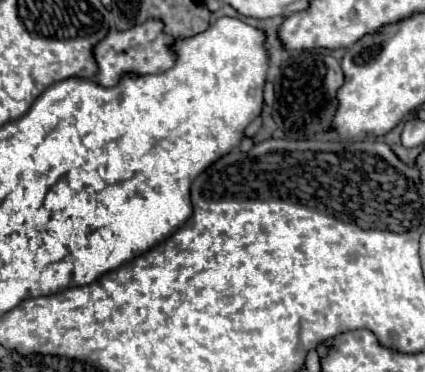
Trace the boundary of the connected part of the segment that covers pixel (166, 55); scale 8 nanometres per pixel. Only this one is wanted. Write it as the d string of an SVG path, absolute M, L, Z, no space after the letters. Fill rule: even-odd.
M148 20L140 26L134 26L132 30L118 32L110 30L110 34L94 48L94 56L98 62L98 82L102 86L114 86L122 78L124 72L134 72L134 74L156 74L168 70L176 56L170 50L170 44L174 42L172 36L162 32L162 22L160 20Z

